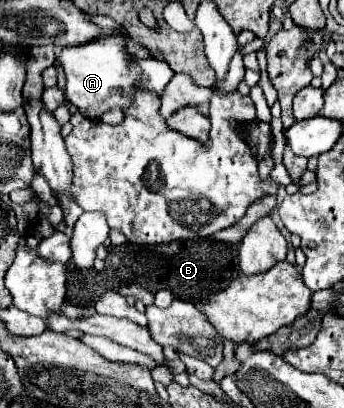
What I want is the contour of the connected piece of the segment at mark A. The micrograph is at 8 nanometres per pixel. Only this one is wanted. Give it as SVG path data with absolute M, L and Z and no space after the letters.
M122 31L104 33L88 43L64 47L56 55L56 63L66 73L66 97L78 111L88 119L100 119L110 109L130 109L138 89L150 91L156 97L162 97L166 85L174 77L174 71L166 61L156 57L136 57L128 51L128 35Z

